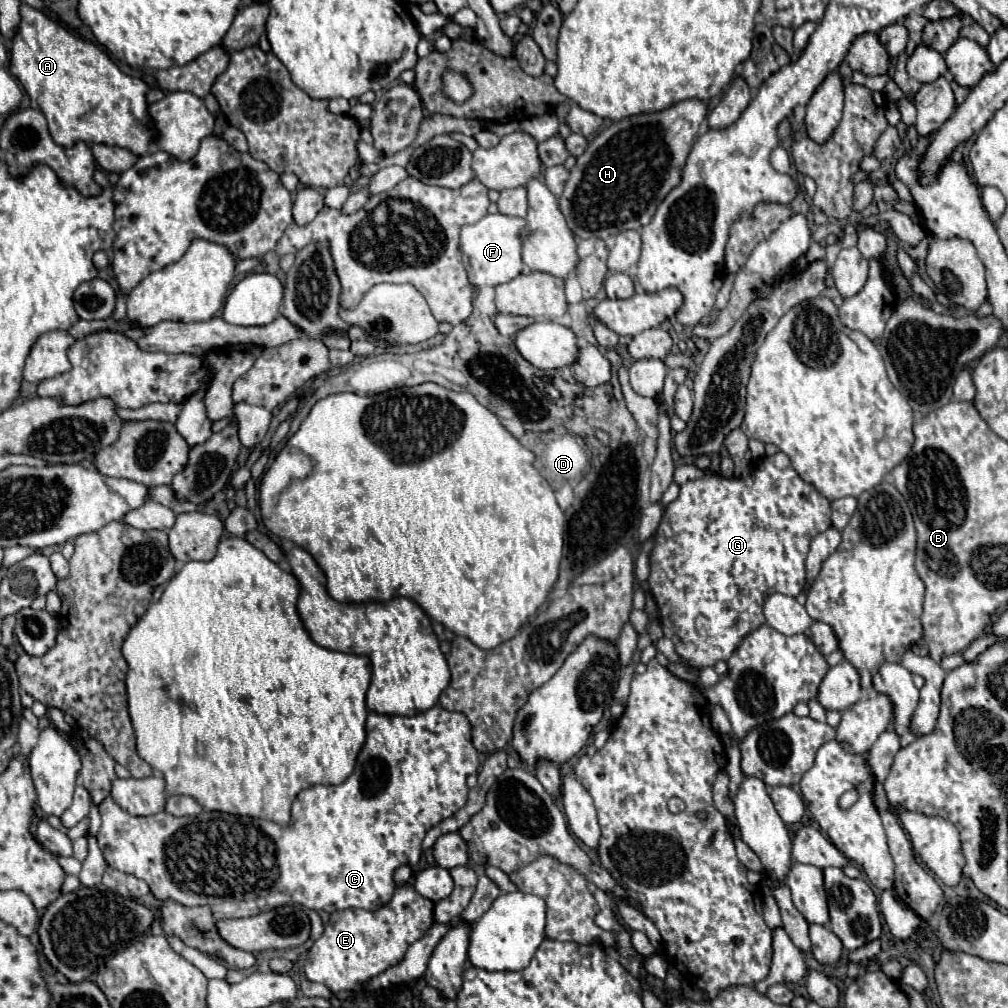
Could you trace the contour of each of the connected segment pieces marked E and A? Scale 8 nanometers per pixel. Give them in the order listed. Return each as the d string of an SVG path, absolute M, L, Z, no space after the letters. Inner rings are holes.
M405 883L397 887L393 899L377 911L347 909L331 913L323 935L309 949L305 977L323 983L333 993L357 989L363 981L383 973L387 967L403 959L407 947L421 939L433 925L433 907L435 905L429 899L423 899L411 883Z
M21 5L21 25L11 45L11 67L9 71L21 81L31 101L37 103L37 107L43 111L49 133L53 141L61 147L71 147L77 141L83 141L87 145L105 143L105 145L117 145L123 149L129 149L135 155L145 155L153 143L153 129L151 129L151 115L147 111L147 83L125 75L111 59L109 55L95 43L83 41L79 37L57 21L53 21L43 11L35 11L29 5Z

